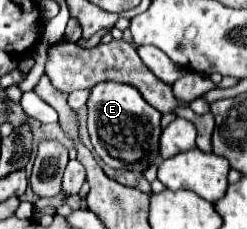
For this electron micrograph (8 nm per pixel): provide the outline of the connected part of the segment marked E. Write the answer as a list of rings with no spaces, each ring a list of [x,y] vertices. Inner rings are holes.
[[[103,81],[91,89],[89,95],[89,135],[95,153],[113,169],[145,171],[153,163],[159,163],[159,139],[161,139],[161,113],[153,109],[137,89],[125,83]]]

